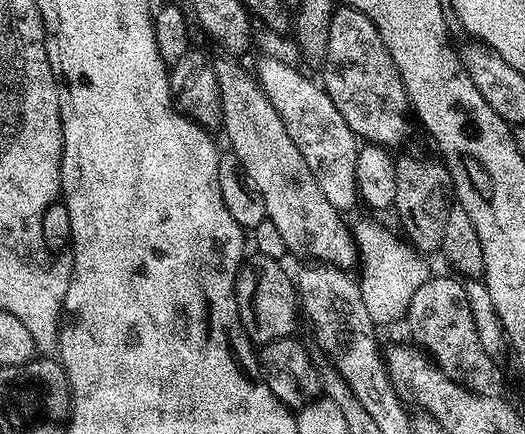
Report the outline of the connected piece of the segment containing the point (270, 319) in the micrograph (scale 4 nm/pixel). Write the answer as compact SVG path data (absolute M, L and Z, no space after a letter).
M257 254L247 255L238 272L238 280L234 284L234 293L238 299L238 313L242 319L244 330L255 345L261 346L294 336L294 327L300 319L299 297L292 276L282 269L282 260L273 260Z

